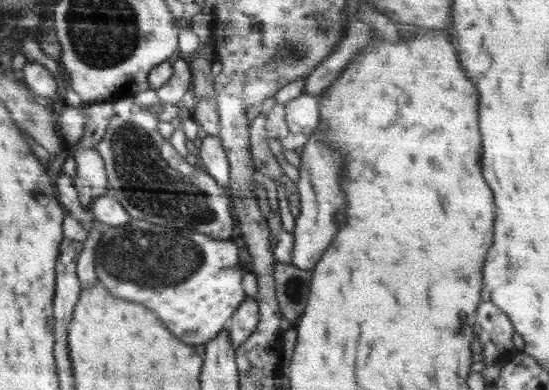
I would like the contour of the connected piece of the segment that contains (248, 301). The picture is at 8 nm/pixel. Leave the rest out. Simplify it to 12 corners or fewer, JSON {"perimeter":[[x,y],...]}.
{"perimeter":[[247,296],[228,318],[226,330],[234,346],[257,326],[259,307]]}

